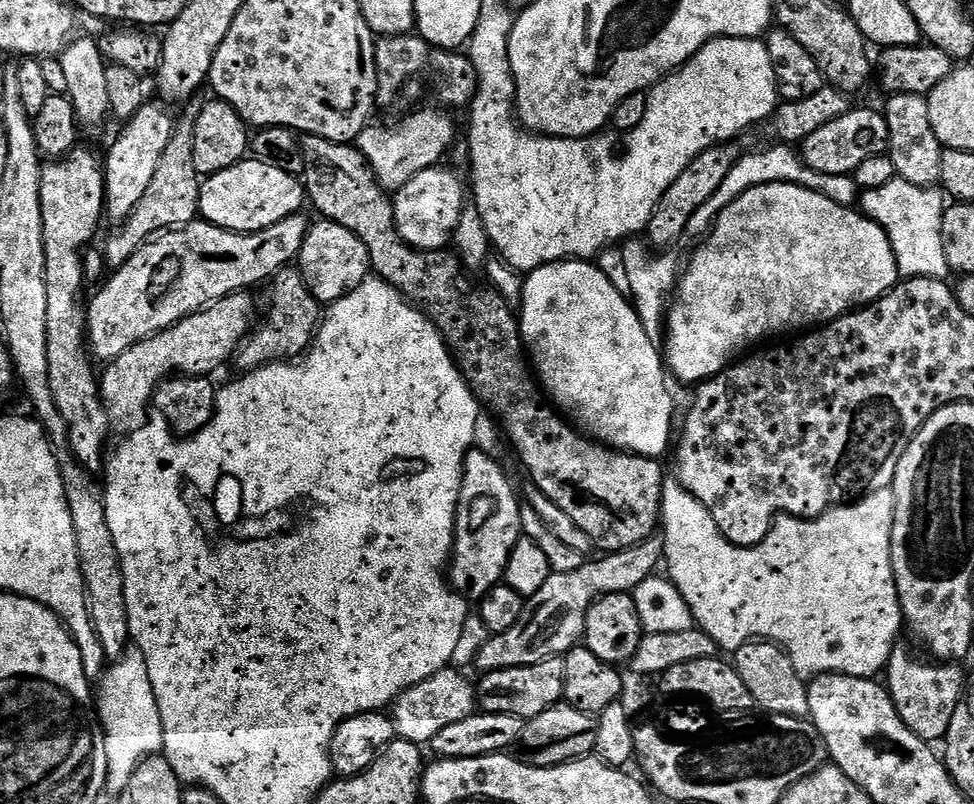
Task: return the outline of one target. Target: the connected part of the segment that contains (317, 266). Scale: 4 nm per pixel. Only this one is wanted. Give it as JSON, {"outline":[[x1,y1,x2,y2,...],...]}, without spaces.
{"outline":[[317,219,309,227,308,233,304,236,302,250,298,257,298,271,304,275,306,286,318,303,327,306,346,298,368,275,372,266,372,259,358,234,346,230,346,226,338,226,338,222]]}

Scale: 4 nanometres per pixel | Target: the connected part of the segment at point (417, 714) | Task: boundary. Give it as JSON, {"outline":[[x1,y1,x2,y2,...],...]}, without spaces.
{"outline":[[449,666,443,672,426,678,426,682,418,682,418,686,407,688,390,708,397,737,428,746,431,745,434,734,438,734,438,730,443,730,454,722,462,722,462,718,473,715,478,708,478,692,473,681,471,684,464,675,463,671]]}

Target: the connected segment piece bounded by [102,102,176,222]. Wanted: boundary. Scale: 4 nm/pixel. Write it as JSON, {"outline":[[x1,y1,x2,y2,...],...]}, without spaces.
{"outline":[[149,102,135,118,127,121,120,132,120,137,108,148,108,160,103,161,104,170,104,210,107,219,122,222,132,213,134,206,142,202,142,194,150,187,150,178,158,171,158,158,162,158,162,150,166,150,166,142,176,129,176,120,167,112,167,107,159,103]]}

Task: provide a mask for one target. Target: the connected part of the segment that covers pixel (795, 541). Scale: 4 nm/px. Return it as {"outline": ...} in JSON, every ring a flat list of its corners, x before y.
{"outline":[[675,478,665,479,662,490,662,502,660,503,660,519,662,521,662,535,664,538,664,558,663,563,668,564,667,579,680,591,682,598,686,598,686,606,690,606,693,621,714,642,728,654,734,654,744,644,749,644,751,640,771,640,772,643,781,645,788,657,794,662,794,670,805,678,815,678,824,676,828,672,837,672,843,676,866,676,875,677,875,672,883,673,888,667,888,660,892,656,892,649,897,647,896,635,902,632,902,613,900,611,900,599,896,589,896,576,892,572,892,527,894,526,894,510,896,509,896,499,891,488,883,488,877,492,871,492,863,500,849,502,843,506,830,508,817,516,814,520,802,520,794,516,784,516,777,519,773,524,768,536,761,544,754,545,753,548,739,548,737,544,732,544,718,530,710,510,694,498,680,485,680,481]]}

